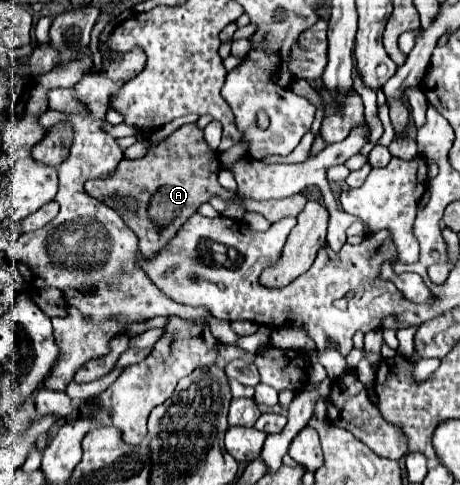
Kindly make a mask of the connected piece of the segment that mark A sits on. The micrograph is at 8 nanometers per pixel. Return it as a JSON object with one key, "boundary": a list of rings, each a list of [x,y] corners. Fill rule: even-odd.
{"boundary":[[[195,123],[183,125],[177,129],[165,143],[153,147],[141,159],[123,159],[121,171],[109,175],[109,179],[91,179],[85,183],[85,189],[91,197],[103,195],[131,195],[139,201],[137,215],[125,215],[125,223],[135,231],[139,237],[139,251],[145,257],[153,257],[165,247],[165,243],[181,229],[181,225],[197,211],[197,207],[211,197],[237,199],[237,193],[227,191],[217,181],[217,151],[213,151],[205,137],[203,129]],[[159,233],[157,241],[151,241],[149,235]]]}

